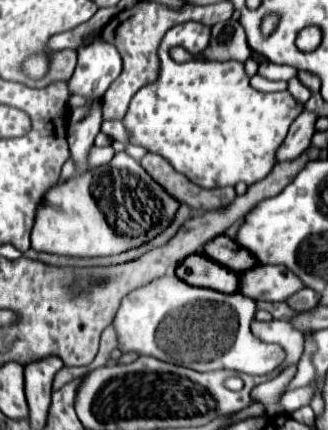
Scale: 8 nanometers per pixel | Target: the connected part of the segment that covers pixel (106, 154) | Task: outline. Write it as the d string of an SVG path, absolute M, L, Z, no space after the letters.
M93 146L93 150L89 152L89 160L91 160L89 164L93 164L93 166L103 166L103 164L109 164L113 156L115 156L113 146L107 146L107 148L97 148L97 146Z

